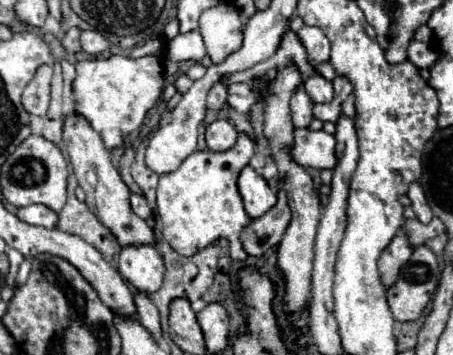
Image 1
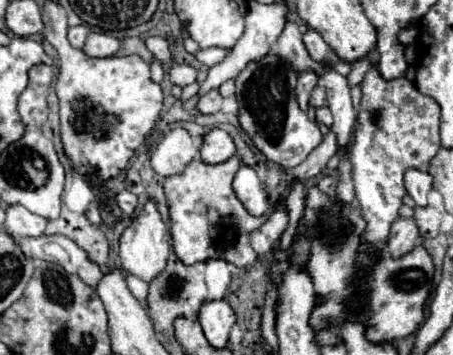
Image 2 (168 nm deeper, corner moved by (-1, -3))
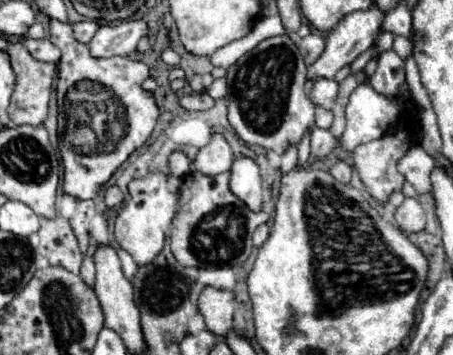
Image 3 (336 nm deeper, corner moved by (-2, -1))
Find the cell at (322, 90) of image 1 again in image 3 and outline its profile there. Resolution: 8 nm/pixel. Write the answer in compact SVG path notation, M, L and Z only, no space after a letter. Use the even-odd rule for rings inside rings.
M318 79L312 87L310 99L314 105L320 105L324 109L332 109L338 95L338 83L334 79Z

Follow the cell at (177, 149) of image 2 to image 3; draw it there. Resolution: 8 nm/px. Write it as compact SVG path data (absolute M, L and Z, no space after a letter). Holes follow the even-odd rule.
M172 153L170 157L170 175L184 179L190 173L190 159L184 153Z

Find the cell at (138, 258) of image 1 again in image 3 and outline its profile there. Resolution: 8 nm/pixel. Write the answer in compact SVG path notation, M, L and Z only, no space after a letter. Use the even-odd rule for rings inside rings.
M148 173L146 177L132 179L128 183L128 193L130 193L130 201L116 213L114 235L120 247L134 257L136 265L148 265L164 247L166 231L170 229L172 219L180 209L178 203L180 193L170 191L168 177L164 173Z

